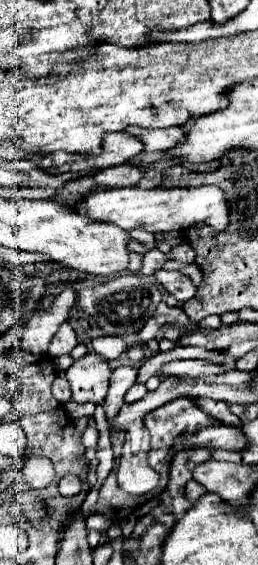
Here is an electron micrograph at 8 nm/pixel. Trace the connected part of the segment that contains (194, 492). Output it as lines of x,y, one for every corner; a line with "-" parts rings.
190,480
185,487
185,497
189,501
197,501
207,491
202,485
198,485
195,480

